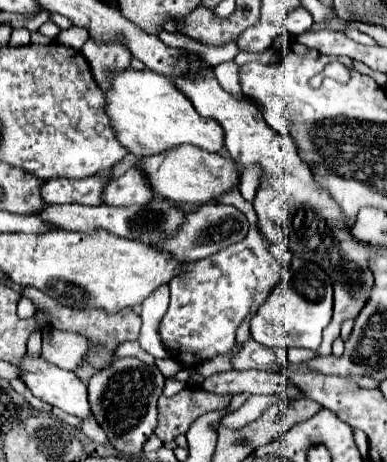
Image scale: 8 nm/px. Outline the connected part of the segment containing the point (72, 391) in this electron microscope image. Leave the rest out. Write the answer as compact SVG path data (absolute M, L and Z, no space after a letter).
M23 357L19 361L21 379L45 403L85 421L91 417L87 385L73 373L59 369L41 357Z

